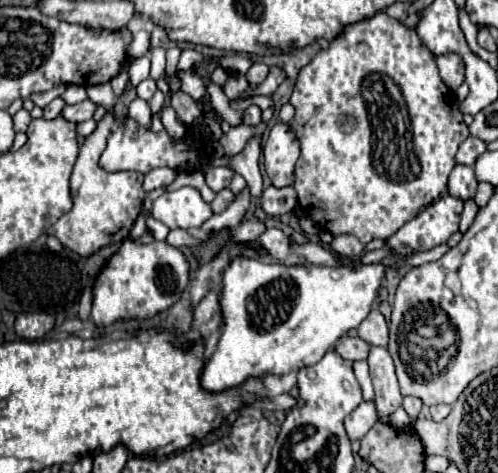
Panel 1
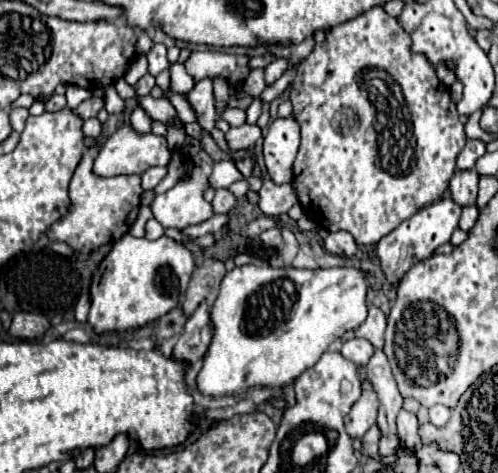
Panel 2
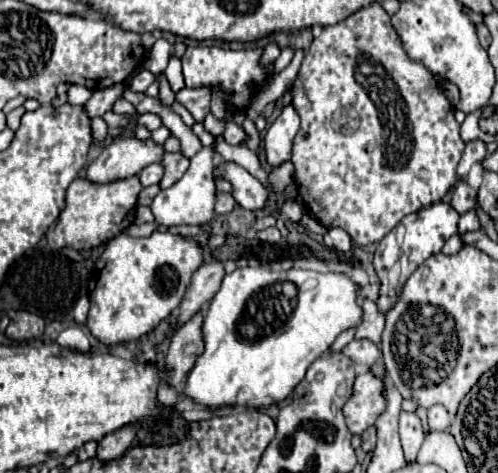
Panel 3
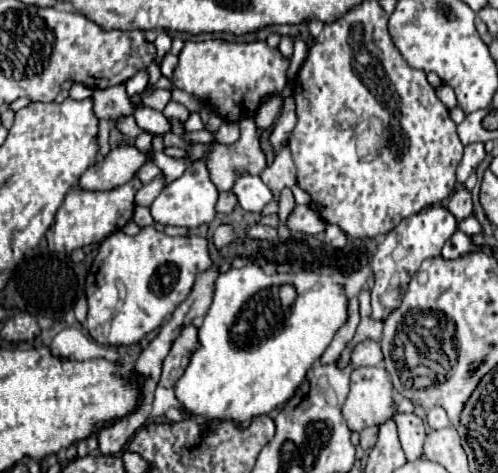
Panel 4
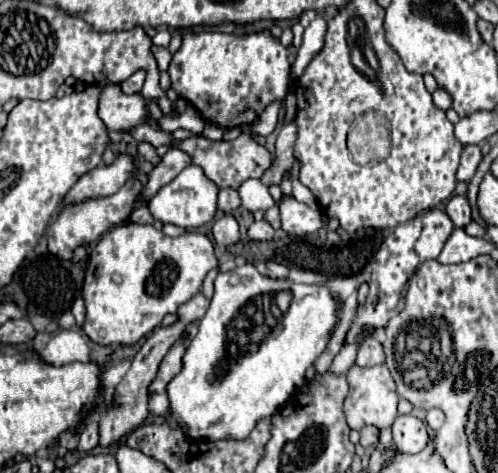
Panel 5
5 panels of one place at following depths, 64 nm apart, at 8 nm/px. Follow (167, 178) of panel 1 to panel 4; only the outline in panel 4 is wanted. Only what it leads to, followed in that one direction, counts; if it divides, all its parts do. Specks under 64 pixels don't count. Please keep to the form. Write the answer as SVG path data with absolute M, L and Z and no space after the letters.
M146 162L142 168L140 168L140 172L138 172L138 178L142 180L142 182L150 182L154 176L158 176L160 174L160 170L158 170L158 166L154 164L154 162Z

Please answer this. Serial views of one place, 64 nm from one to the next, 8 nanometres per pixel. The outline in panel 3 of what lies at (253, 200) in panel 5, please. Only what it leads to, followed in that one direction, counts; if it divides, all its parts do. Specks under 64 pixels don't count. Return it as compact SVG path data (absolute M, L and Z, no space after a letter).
M220 162L216 166L216 174L232 182L232 196L246 210L262 210L268 200L268 188L262 186L258 178L254 178L248 170L234 162Z

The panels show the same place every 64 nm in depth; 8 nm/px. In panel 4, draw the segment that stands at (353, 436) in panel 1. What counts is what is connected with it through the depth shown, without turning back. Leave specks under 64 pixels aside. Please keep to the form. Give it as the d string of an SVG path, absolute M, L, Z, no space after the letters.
M354 368L350 374L350 394L344 404L344 418L350 430L384 424L394 416L394 390L386 368Z

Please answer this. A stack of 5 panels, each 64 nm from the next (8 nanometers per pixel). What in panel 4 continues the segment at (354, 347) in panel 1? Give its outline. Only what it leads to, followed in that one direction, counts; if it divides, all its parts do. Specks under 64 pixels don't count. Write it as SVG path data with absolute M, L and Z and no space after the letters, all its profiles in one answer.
M374 340L360 342L352 352L352 366L378 366L382 362L380 344Z

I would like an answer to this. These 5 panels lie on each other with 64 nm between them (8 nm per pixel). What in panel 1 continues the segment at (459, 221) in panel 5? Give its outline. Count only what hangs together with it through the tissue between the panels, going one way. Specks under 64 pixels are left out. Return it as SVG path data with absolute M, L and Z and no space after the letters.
M456 164L450 174L450 180L448 180L450 196L456 196L460 200L470 200L476 194L476 186L478 186L478 180L474 174L474 168Z

